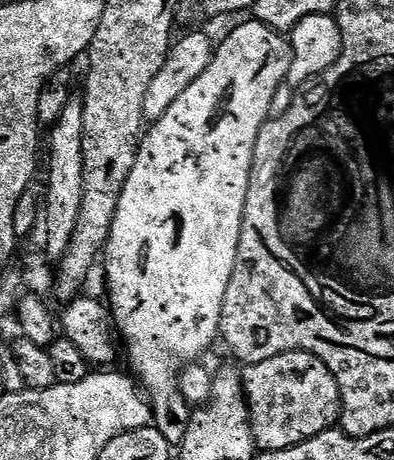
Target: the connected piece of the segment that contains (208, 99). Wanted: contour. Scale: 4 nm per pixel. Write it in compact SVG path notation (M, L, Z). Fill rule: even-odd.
M247 19L243 25L238 25L214 50L212 63L208 63L208 71L164 111L159 121L153 122L145 130L142 143L138 147L136 163L132 167L132 175L124 183L124 191L120 195L120 203L116 207L116 215L112 223L112 231L108 243L104 246L104 265L106 261L106 285L110 288L108 304L114 315L114 324L121 340L124 342L124 353L130 356L130 365L133 376L140 382L141 388L148 394L150 408L152 410L152 425L161 431L164 439L171 443L181 443L184 439L184 431L188 431L188 423L192 406L186 402L180 387L179 378L187 365L197 362L198 357L210 344L220 337L222 327L222 308L224 307L224 295L228 291L228 283L232 279L232 271L236 267L236 251L240 247L240 231L244 219L244 207L248 199L248 187L250 186L250 172L254 166L254 148L256 139L260 135L263 125L270 116L272 107L272 95L276 95L276 87L284 84L288 75L288 67L292 67L292 47L289 36L285 33L277 33L272 27L264 23Z

